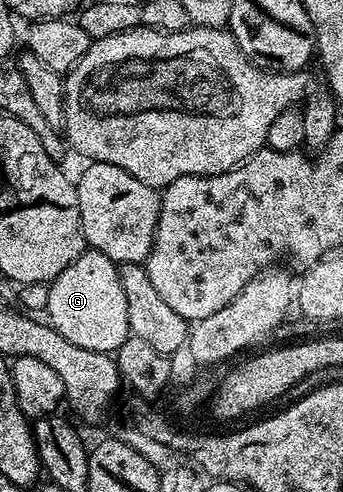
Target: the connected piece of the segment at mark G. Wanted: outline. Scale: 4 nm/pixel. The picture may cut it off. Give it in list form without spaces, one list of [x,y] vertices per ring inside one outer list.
[[[85,250],[58,278],[47,285],[47,323],[74,346],[95,352],[115,353],[130,335],[126,318],[126,294],[122,294],[120,269],[106,254]]]

